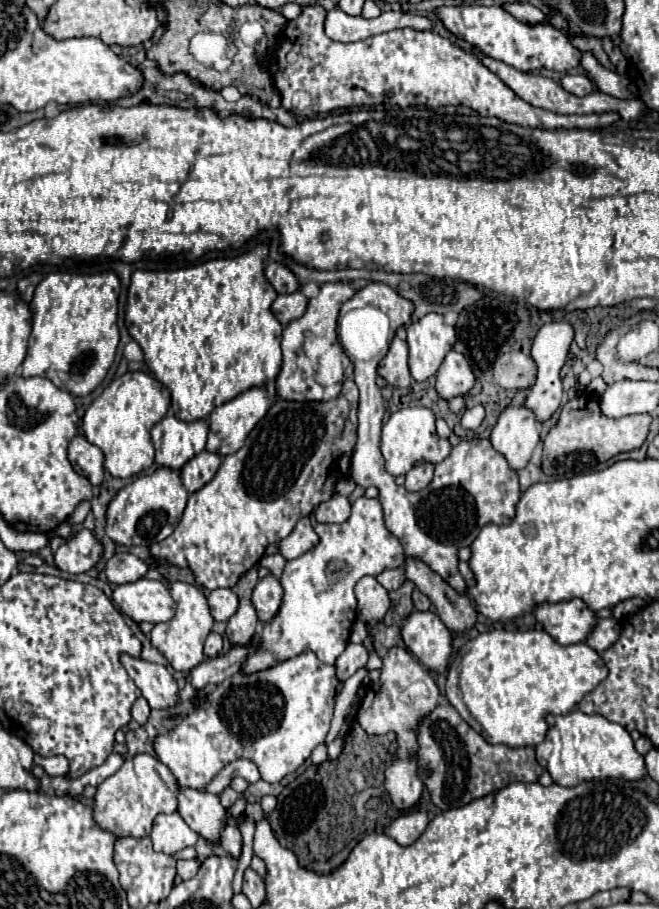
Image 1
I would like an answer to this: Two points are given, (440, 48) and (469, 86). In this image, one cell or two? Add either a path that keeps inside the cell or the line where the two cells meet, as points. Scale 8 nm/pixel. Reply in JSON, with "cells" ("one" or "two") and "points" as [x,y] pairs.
{"cells":"one","points":[[450,72]]}

